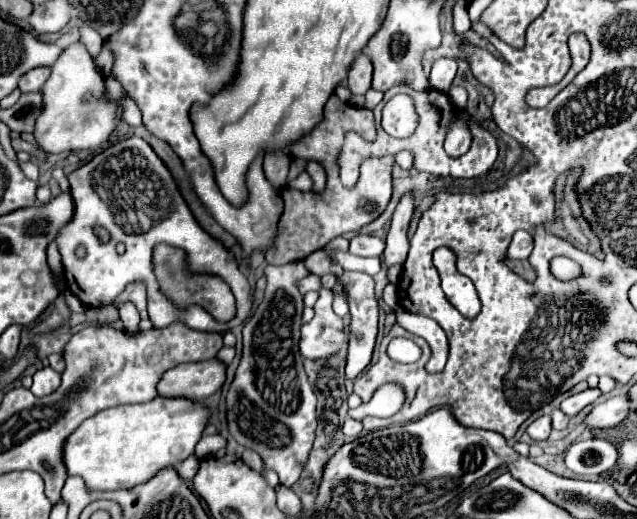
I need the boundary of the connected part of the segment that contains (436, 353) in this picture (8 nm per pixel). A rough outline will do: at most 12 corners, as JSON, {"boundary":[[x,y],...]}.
{"boundary":[[403,307],[397,325],[423,337],[431,347],[429,373],[443,371],[447,363],[445,331],[429,317]]}

